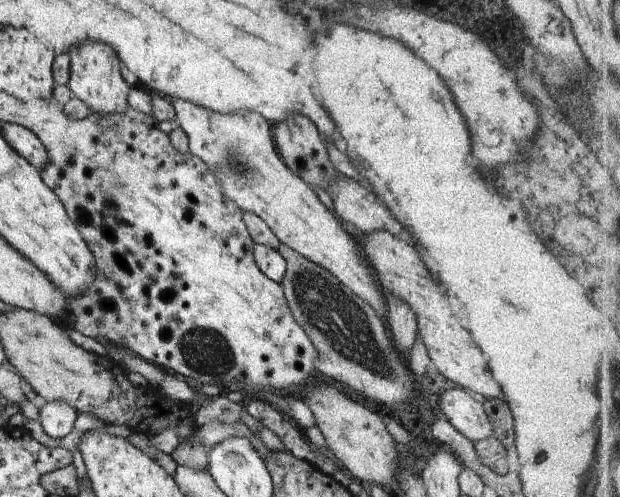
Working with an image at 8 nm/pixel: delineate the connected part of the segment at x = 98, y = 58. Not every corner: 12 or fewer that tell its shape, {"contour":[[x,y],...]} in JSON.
{"contour":[[106,44],[72,48],[69,88],[100,117],[128,111],[132,86]]}

